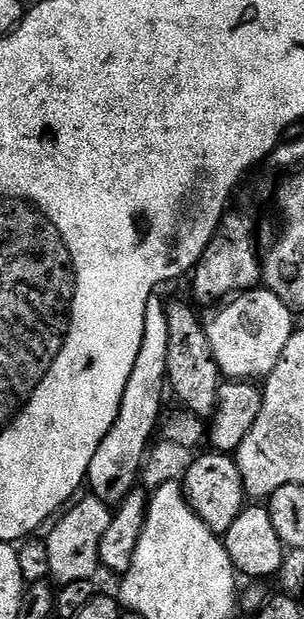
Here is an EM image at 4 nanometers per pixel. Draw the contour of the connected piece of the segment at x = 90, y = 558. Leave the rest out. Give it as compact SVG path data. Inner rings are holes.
M94 496L83 497L85 498L79 498L67 508L49 528L51 531L46 541L46 563L59 586L71 584L73 581L92 581L101 568L100 540L108 531L113 510Z

